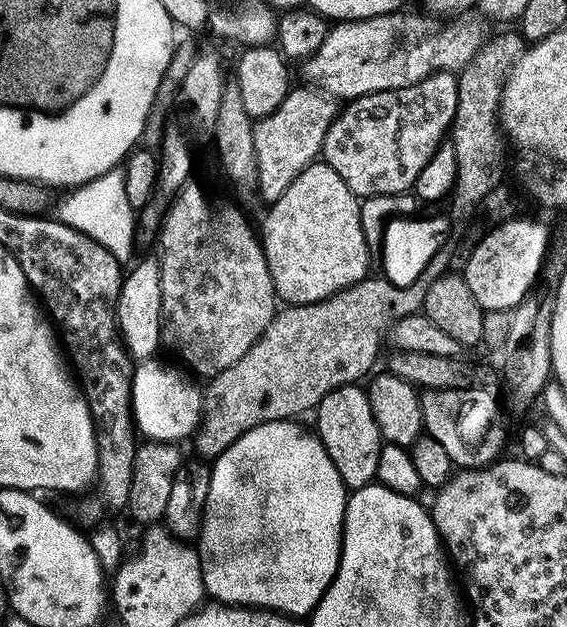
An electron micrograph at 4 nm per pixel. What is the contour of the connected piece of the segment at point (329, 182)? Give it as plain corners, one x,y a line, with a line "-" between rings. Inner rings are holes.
308,165
291,183
291,187
287,187
287,191
283,191
283,195
279,195
279,199
272,202
268,209
269,214
266,215
261,229
259,225
259,240
261,249
265,252
267,267
271,271
273,285
277,288
278,298
286,306
310,305
322,301
348,285
359,283
370,276
371,247
363,235
359,199
329,165

